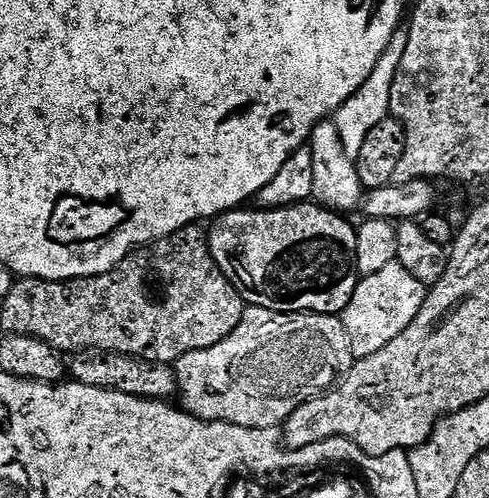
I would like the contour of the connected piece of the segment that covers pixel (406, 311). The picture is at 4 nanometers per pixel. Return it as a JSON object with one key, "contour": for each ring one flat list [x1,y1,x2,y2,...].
{"contour":[[397,262,378,269,378,273,363,276,350,297,350,305,346,305,342,313,353,360,365,359,378,353,378,349,386,349,386,345,390,345,390,341,404,332,414,317,418,317,428,292,429,288,424,287,418,277,406,273]]}

